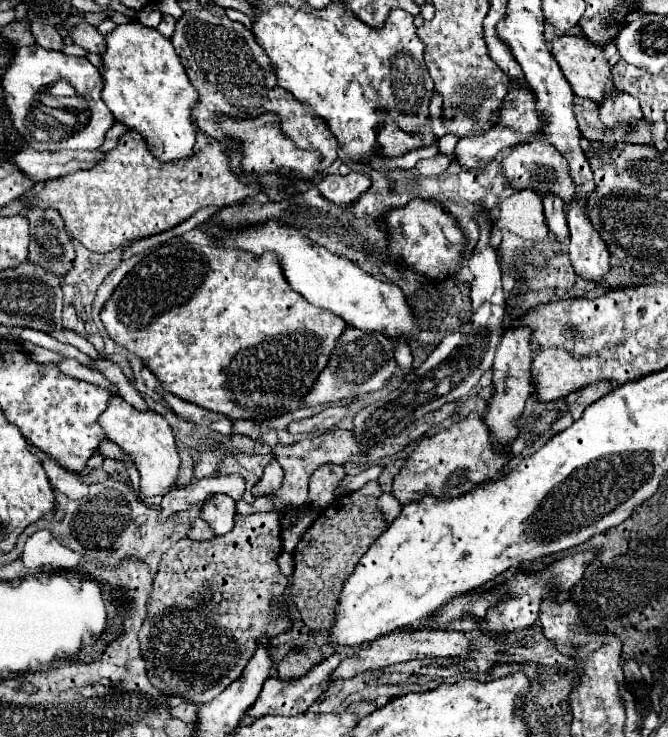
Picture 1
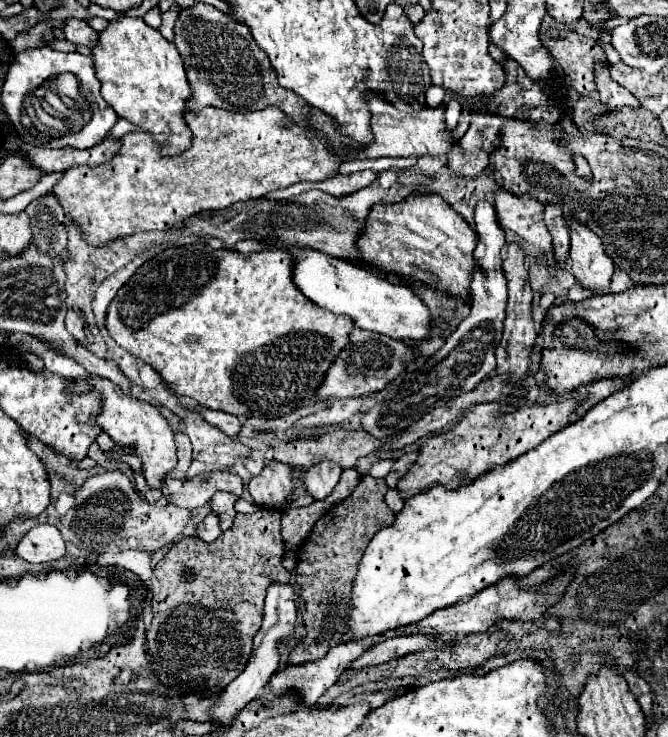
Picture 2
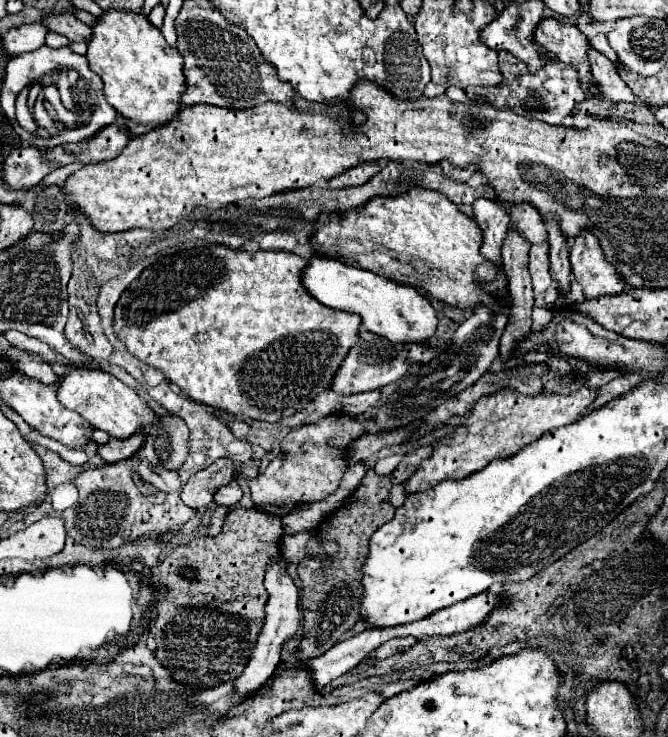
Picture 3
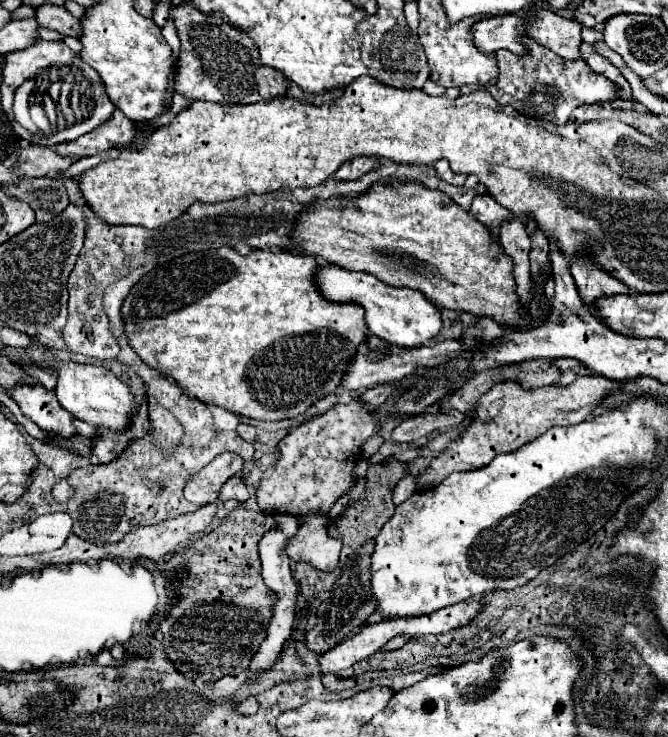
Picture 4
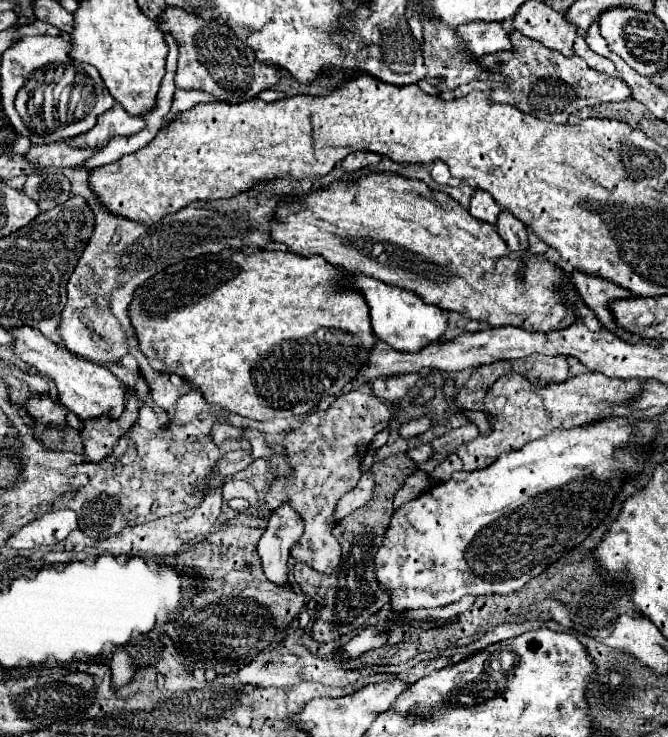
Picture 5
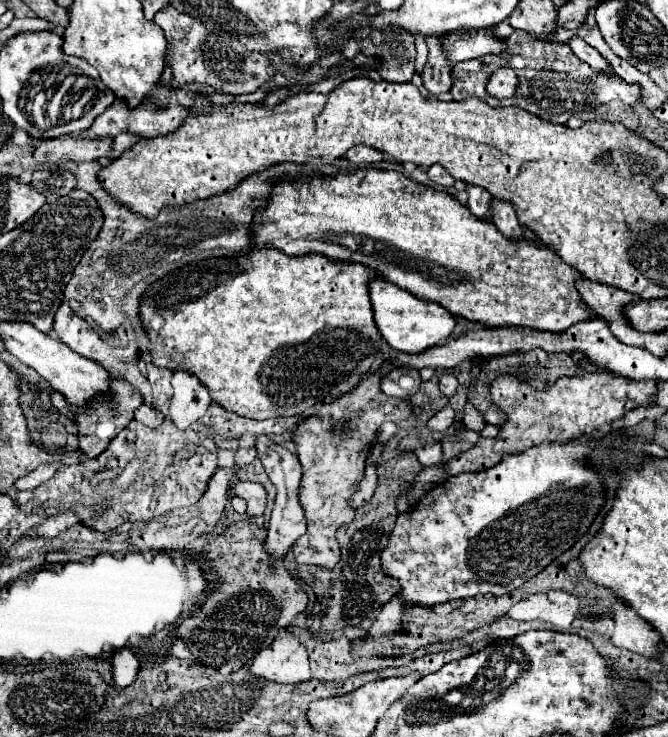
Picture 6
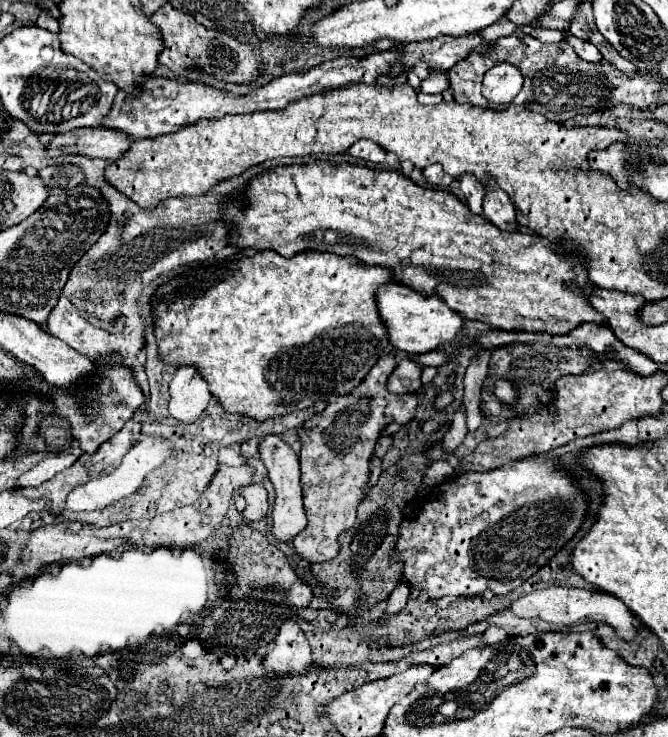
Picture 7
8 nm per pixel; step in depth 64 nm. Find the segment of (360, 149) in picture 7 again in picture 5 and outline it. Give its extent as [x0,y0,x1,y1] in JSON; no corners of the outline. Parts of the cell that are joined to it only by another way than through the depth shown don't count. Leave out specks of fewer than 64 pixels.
[342,152,382,172]

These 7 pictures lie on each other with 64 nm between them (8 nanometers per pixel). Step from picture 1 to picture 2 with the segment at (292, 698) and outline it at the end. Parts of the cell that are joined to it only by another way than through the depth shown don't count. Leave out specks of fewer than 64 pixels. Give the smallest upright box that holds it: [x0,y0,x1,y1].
[270,634,392,706]

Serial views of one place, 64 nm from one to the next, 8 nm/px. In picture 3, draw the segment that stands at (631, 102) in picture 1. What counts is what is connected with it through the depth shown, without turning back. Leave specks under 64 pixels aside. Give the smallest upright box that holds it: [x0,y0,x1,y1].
[588,48,636,102]

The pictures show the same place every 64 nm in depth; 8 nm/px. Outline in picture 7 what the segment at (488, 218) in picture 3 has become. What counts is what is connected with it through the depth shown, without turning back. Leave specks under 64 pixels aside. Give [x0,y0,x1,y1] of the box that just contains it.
[458,172,484,214]

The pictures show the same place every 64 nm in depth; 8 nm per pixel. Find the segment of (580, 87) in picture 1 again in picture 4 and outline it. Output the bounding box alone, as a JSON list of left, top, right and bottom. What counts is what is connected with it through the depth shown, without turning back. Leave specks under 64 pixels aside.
[524,6,582,60]

